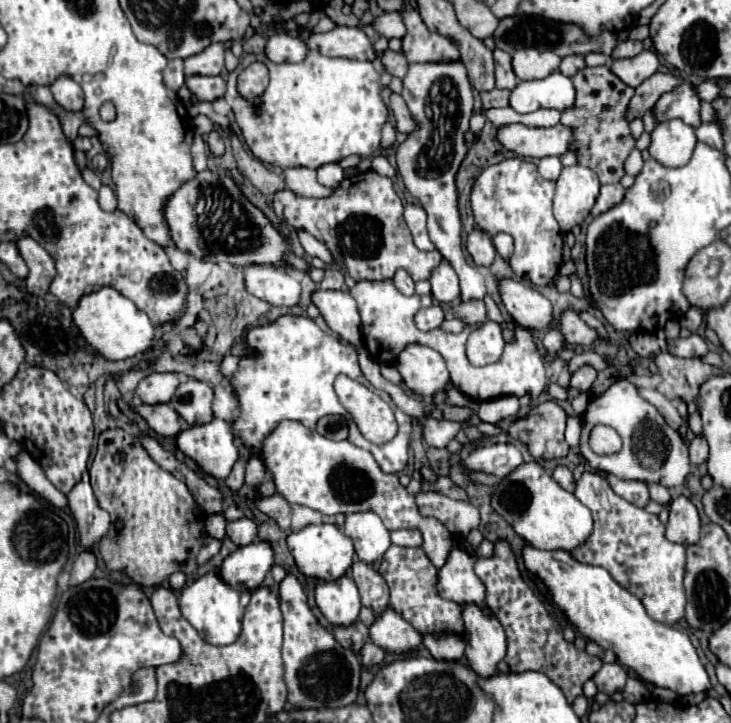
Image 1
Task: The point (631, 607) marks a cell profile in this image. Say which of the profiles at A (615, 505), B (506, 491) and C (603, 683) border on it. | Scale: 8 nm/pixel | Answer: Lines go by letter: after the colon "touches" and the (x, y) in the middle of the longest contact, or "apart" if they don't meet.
A: touches (623, 588)
B: touches (548, 549)
C: touches (623, 666)

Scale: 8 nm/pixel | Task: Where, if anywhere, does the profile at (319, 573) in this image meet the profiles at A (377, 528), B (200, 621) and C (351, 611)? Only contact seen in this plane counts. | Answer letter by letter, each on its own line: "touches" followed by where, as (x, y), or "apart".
A: touches (351, 542)
B: apart
C: touches (333, 580)

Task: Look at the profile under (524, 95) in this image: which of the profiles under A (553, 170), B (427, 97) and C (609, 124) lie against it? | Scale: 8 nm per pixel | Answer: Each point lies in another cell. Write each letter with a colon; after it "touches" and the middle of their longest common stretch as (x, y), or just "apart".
A: apart
B: apart
C: touches (574, 98)

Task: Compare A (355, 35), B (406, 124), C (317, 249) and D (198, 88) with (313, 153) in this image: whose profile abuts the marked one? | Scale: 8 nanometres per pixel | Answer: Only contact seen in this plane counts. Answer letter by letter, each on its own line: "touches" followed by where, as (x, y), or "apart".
A: touches (342, 56)
B: touches (388, 109)
C: apart
D: touches (224, 91)

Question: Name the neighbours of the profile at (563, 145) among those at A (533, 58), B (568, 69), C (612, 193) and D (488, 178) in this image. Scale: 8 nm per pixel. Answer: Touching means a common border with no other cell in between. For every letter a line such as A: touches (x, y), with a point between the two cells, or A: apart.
A: apart
B: apart
C: apart
D: touches (522, 157)

